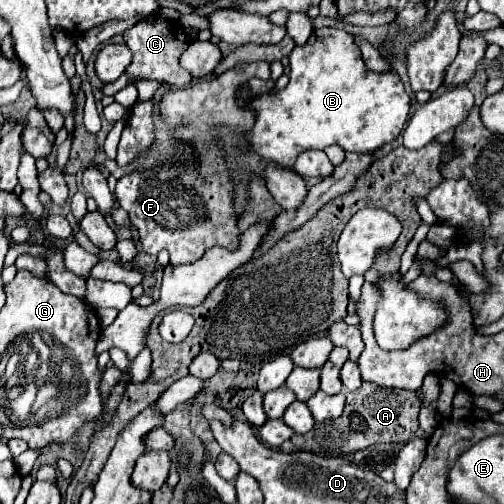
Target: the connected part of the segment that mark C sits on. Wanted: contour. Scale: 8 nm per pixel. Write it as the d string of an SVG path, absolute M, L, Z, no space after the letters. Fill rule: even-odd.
M152 14L148 18L142 18L136 26L124 30L122 36L124 36L126 46L132 52L132 62L126 68L128 76L182 84L182 66L178 64L178 58L188 48L190 36L180 22L168 20L162 14Z

